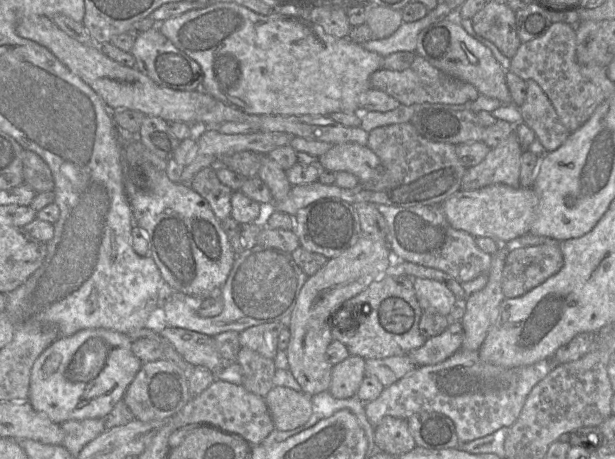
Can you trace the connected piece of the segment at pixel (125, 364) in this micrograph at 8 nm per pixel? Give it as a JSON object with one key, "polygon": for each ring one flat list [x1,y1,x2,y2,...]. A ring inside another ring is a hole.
{"polygon":[[103,328,57,338,33,364,28,402,59,425,69,420,104,419,123,399,143,364,132,353,132,341,127,334]]}

